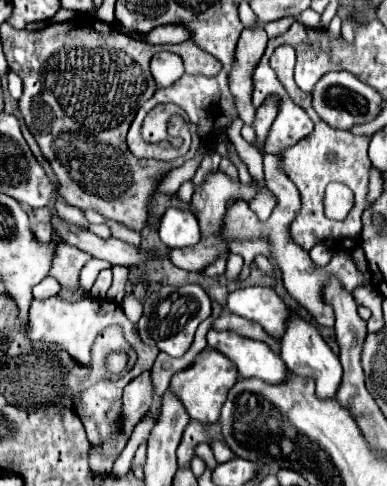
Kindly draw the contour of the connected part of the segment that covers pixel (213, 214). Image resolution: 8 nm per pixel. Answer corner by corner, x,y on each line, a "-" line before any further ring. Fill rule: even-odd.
214,172
206,178
206,182
194,192
192,196
192,212
200,222
200,232
202,238
216,236
222,238
222,224
224,224
224,212
226,212
226,202
232,196
238,196
242,200
250,201
256,194
252,186
244,186
242,182
230,180
222,172

